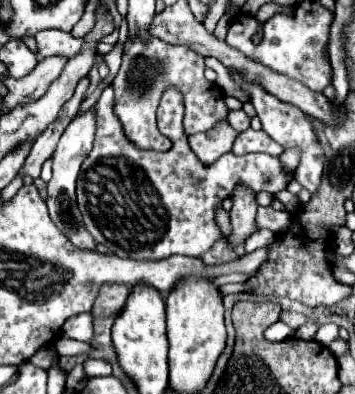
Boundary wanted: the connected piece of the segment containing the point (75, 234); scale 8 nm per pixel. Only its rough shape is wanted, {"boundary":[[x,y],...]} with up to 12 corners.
{"boundary":[[95,110],[75,116],[53,154],[47,208],[55,226],[95,250],[75,180],[93,148]]}

